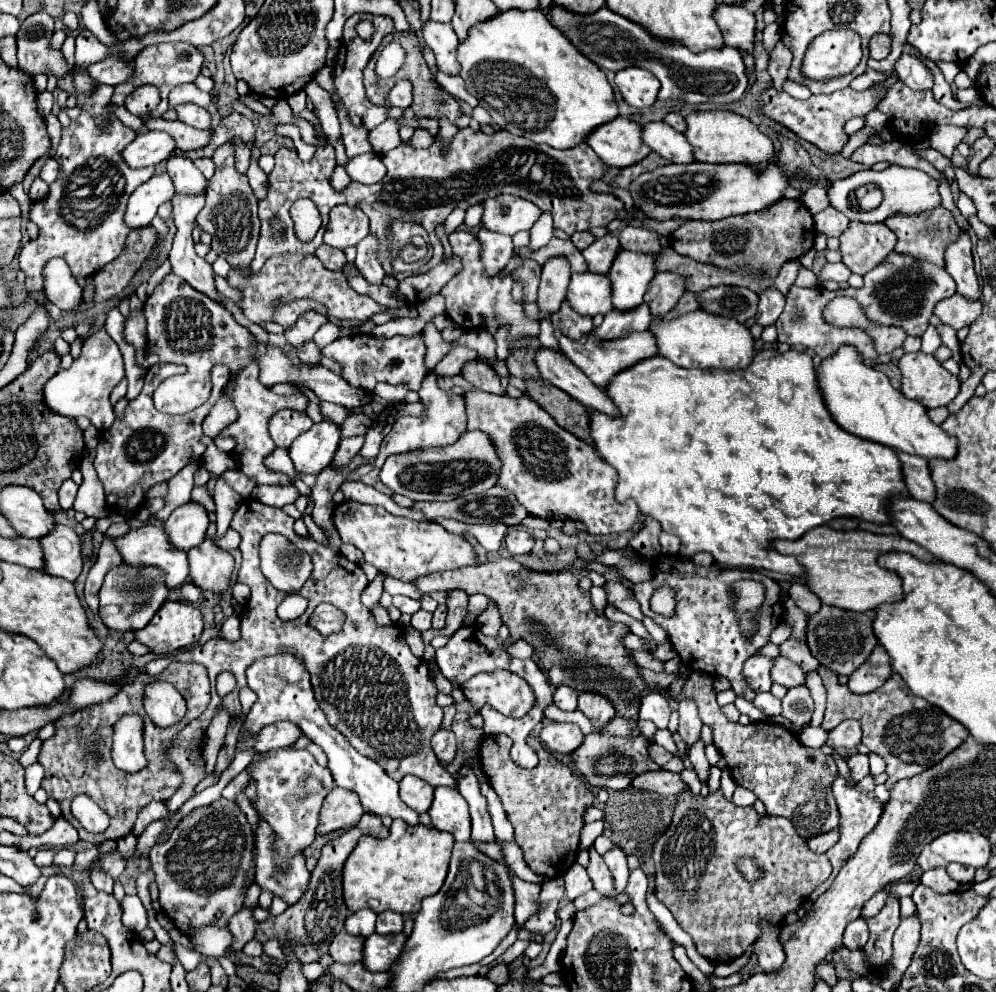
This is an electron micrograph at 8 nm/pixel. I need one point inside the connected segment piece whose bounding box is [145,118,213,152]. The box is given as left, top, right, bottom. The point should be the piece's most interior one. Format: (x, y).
(187, 139)

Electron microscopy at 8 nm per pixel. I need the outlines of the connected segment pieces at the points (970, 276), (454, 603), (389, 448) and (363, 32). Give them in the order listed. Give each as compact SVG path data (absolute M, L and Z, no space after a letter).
M961 232L957 240L951 242L949 248L945 250L945 270L955 280L959 294L971 300L979 300L979 282L973 270L971 240L967 232Z
M451 590L447 592L447 626L443 630L433 628L422 632L422 639L425 643L438 635L451 636L461 628L461 618L465 618L465 608L467 608L467 598L469 594L465 590Z
M429 374L423 380L423 386L419 390L419 402L423 404L423 414L419 418L413 416L403 416L395 420L393 430L381 444L381 452L375 460L375 466L381 468L385 458L391 454L403 454L409 450L421 450L421 448L435 448L435 446L449 446L457 442L465 432L467 432L467 412L465 412L465 396L443 392L437 386L437 376Z
M361 20L357 26L355 26L355 32L359 38L363 40L371 40L373 34L375 34L375 26L369 22L369 20Z

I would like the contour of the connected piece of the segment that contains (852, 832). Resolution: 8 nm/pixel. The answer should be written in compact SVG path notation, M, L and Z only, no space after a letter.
M837 776L835 784L833 784L833 794L835 794L835 798L837 798L837 806L839 806L839 814L841 814L841 824L839 824L839 828L841 828L841 838L839 838L839 842L837 842L833 848L827 850L829 862L833 864L833 874L829 876L829 880L827 880L825 884L817 886L817 888L811 892L811 896L809 896L811 902L815 902L817 896L821 896L821 894L831 886L831 882L833 882L833 878L837 876L837 872L841 870L841 866L857 852L861 840L877 826L877 822L879 822L879 818L881 818L881 814L883 814L883 804L881 804L879 800L871 798L871 796L865 794L865 792L859 792L857 788L847 788L843 776Z

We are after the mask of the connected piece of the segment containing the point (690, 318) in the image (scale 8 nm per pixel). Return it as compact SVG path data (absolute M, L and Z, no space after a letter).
M691 312L685 316L679 316L677 320L657 324L657 328L649 328L649 332L653 332L653 336L657 338L657 346L659 346L659 354L663 358L669 358L675 366L681 368L701 368L701 370L725 370L725 372L733 372L733 370L745 370L753 356L755 356L755 340L751 336L751 332L739 324L737 320L725 320L719 316L709 316L709 312Z

